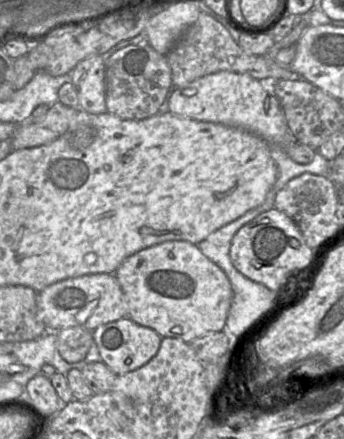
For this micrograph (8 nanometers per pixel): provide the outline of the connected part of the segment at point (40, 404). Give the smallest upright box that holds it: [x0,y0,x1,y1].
[25,374,66,419]

